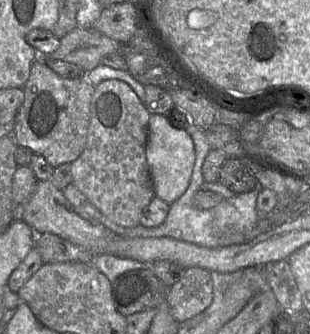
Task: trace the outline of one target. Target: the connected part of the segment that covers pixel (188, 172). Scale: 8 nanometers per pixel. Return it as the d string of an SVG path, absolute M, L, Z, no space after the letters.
M150 114L145 156L155 196L168 204L173 203L187 190L192 177L195 147L190 134L172 127L165 115Z

